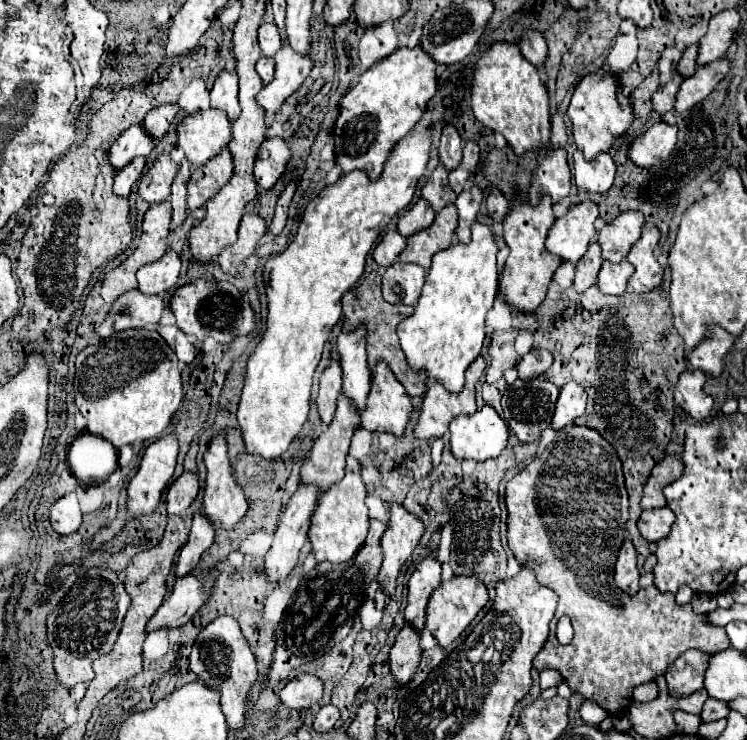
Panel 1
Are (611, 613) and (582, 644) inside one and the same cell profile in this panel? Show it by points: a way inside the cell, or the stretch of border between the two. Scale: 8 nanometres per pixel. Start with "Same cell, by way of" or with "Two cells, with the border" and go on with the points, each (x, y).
Same cell, by way of (592, 628)

